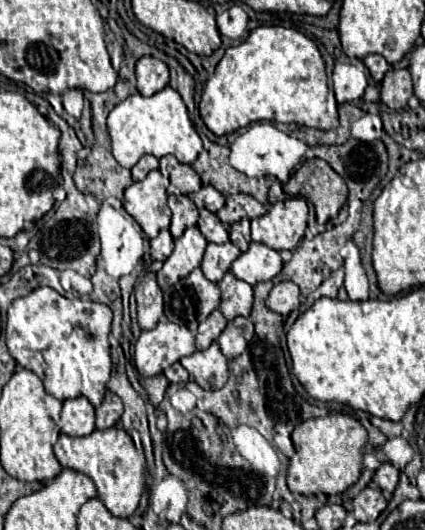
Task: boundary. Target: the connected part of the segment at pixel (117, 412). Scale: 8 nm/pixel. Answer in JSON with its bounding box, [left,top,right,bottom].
[96,391,122,431]

